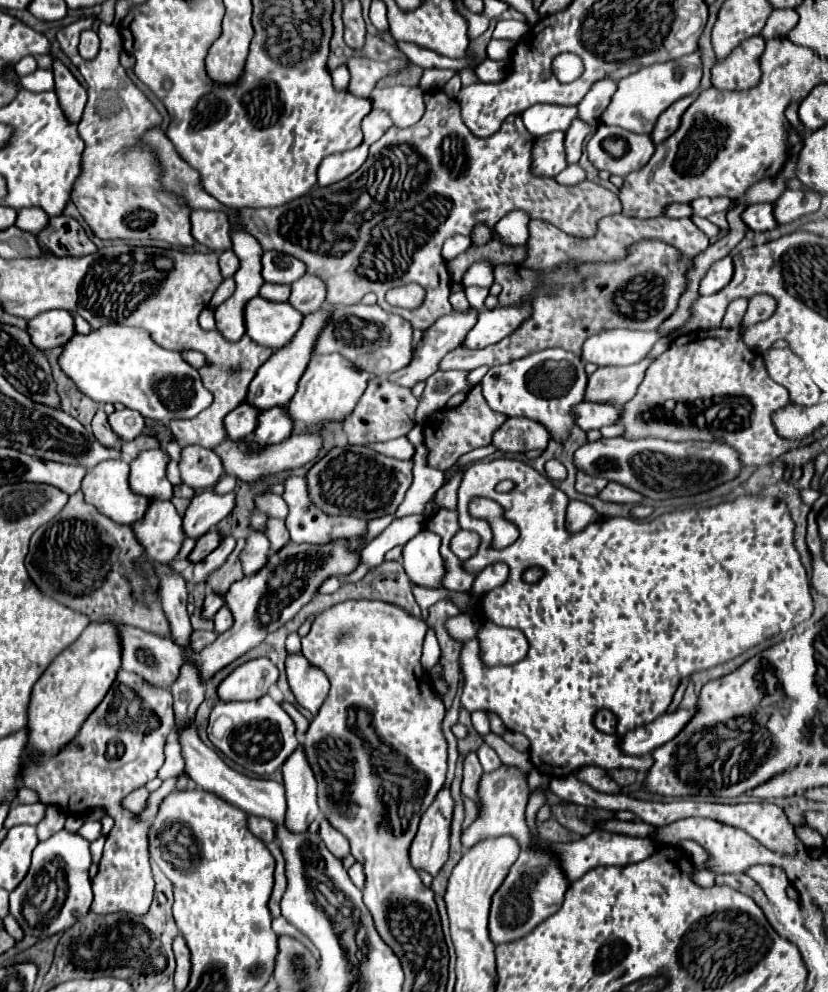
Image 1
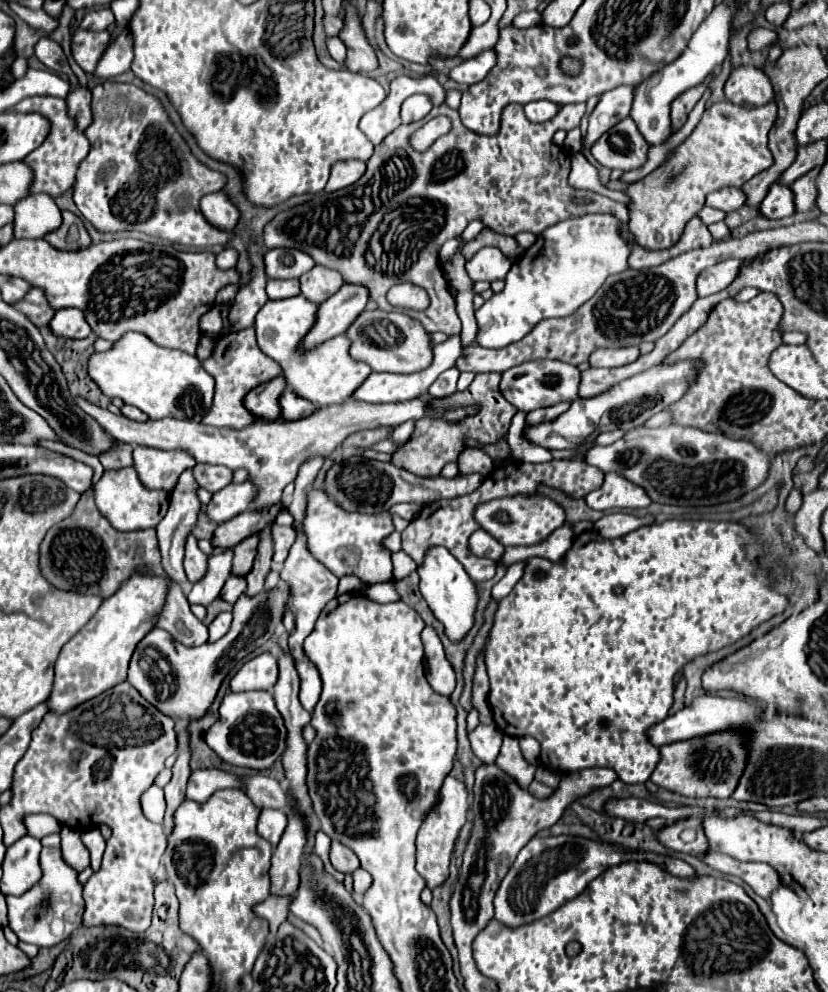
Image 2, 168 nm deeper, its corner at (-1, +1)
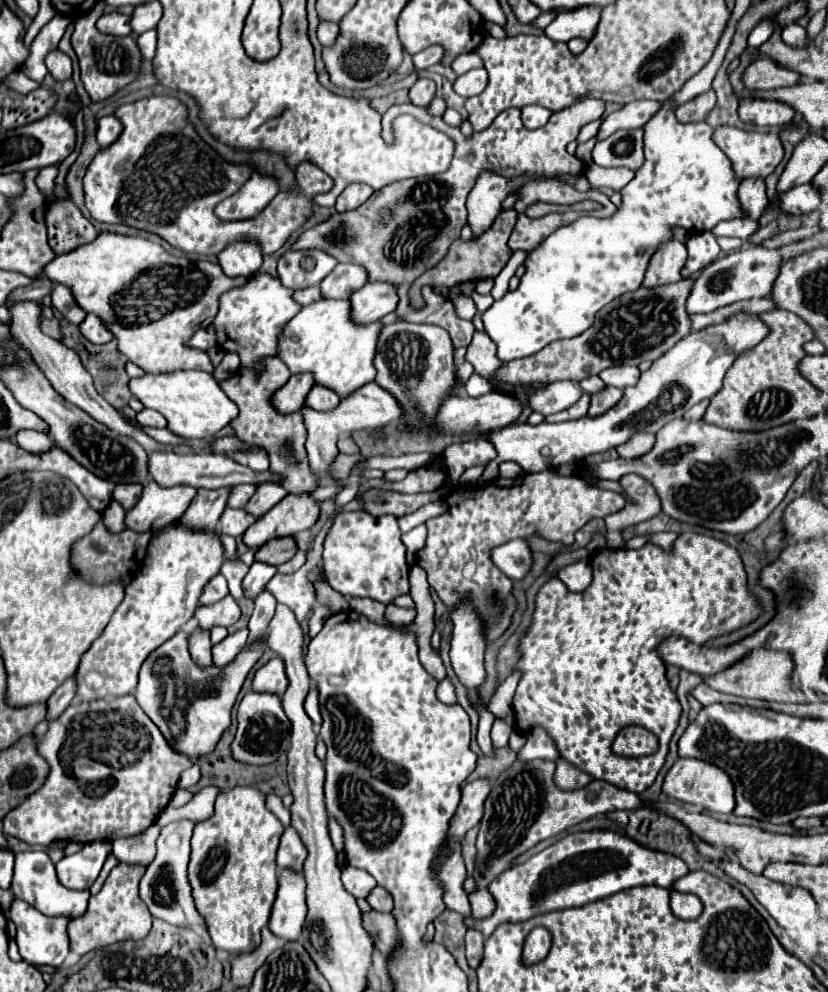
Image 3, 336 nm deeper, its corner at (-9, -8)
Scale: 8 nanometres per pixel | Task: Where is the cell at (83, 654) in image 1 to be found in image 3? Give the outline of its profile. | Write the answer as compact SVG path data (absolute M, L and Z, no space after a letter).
M175 523L175 527L167 527L167 531L159 531L159 535L153 535L147 557L143 559L143 567L139 567L135 579L131 579L131 583L125 587L125 599L113 613L101 637L95 639L89 651L81 657L81 663L75 673L77 683L75 701L83 703L105 699L107 695L109 697L131 695L137 687L137 673L147 655L155 651L159 645L163 645L167 639L171 639L193 617L203 587L215 573L219 573L221 563L223 563L223 545L215 533L193 533Z

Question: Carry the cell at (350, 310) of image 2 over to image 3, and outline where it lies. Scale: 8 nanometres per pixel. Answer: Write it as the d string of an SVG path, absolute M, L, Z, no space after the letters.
M365 283L351 297L351 319L359 323L375 323L397 307L395 287L389 283Z

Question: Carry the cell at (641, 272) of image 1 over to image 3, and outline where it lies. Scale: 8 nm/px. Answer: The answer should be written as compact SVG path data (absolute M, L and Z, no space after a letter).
M681 279L679 283L657 287L641 285L637 291L623 293L607 303L603 311L595 315L595 323L581 335L549 343L525 359L507 361L495 371L493 379L509 385L551 383L555 379L581 381L613 365L639 365L643 361L655 361L691 333L691 319L685 307L693 283L693 279Z

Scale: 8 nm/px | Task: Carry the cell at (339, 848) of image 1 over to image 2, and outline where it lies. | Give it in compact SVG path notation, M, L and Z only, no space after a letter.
M335 840L331 842L331 864L343 874L353 874L359 868L359 858L355 858L355 854L347 846Z

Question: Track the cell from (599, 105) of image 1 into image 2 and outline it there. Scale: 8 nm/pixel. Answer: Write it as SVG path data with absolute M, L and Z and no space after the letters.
M619 86L615 90L605 92L599 104L595 106L593 114L589 116L589 130L587 130L583 146L591 148L597 142L597 138L601 138L611 126L627 118L631 112L631 102L633 102L631 86Z

